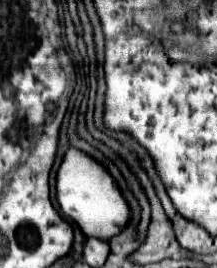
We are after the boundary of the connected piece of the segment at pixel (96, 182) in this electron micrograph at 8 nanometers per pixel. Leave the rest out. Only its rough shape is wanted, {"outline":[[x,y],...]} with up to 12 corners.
{"outline":[[69,149],[57,203],[87,237],[109,239],[129,219],[113,177]]}

